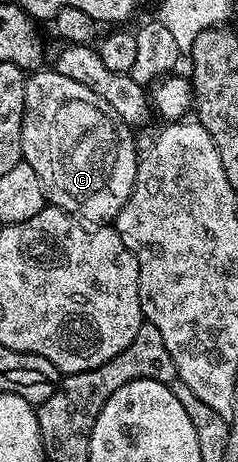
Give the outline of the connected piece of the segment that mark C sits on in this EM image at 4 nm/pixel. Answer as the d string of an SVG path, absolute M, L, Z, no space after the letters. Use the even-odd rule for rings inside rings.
M43 69L32 72L25 81L24 89L24 117L23 117L23 133L21 134L21 154L24 162L31 165L31 169L35 169L35 173L39 177L39 181L45 190L46 200L52 206L63 209L67 214L72 215L89 225L109 225L116 220L117 215L123 209L123 205L127 201L127 197L131 197L131 189L135 185L135 177L137 176L137 165L139 162L139 147L133 144L133 135L128 126L121 122L121 118L107 105L107 101L103 101L97 93L91 92L91 89L83 85L81 82L75 81L74 78L63 77L57 71L52 69Z

